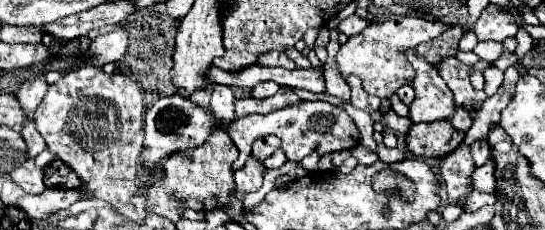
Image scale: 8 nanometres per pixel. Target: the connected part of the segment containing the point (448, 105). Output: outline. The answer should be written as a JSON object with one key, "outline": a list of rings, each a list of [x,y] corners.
{"outline":[[[405,49],[405,55],[417,71],[415,81],[413,81],[415,99],[413,99],[413,103],[409,103],[411,123],[431,123],[431,121],[439,121],[439,119],[449,119],[455,111],[453,91],[437,75],[437,71],[431,63],[427,63],[423,57],[415,55],[415,49]]]}

